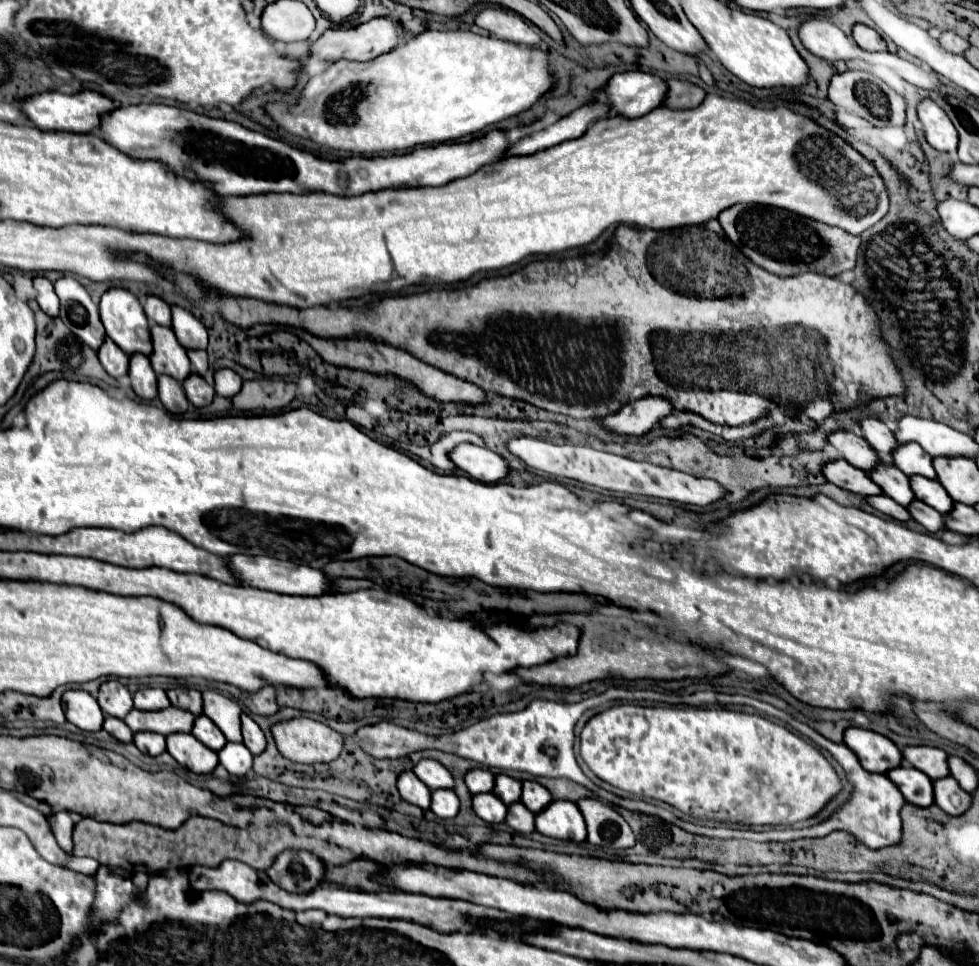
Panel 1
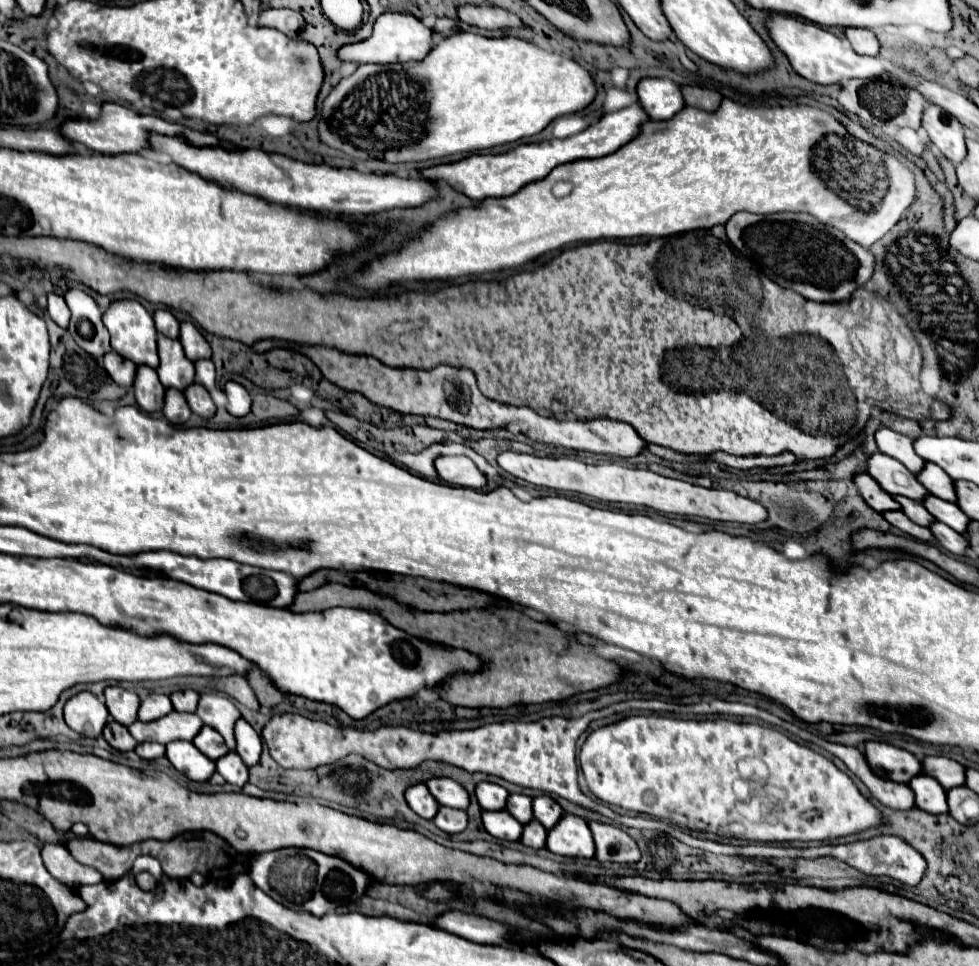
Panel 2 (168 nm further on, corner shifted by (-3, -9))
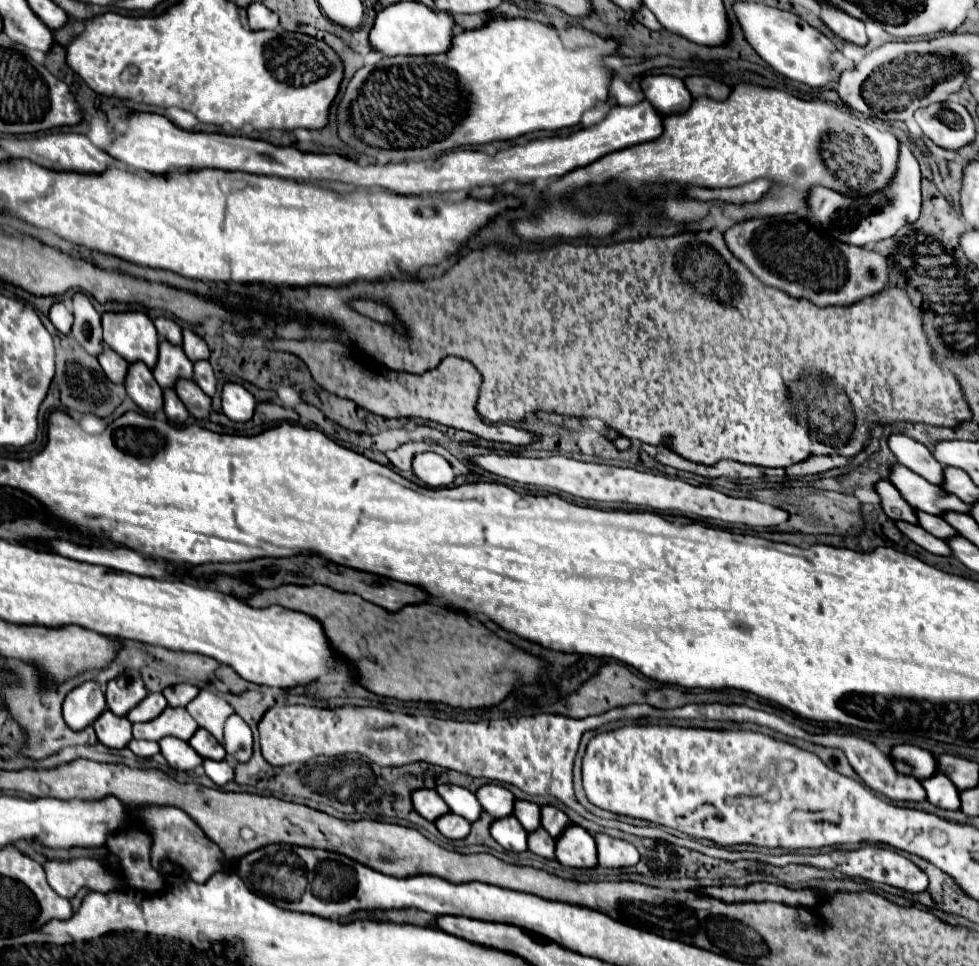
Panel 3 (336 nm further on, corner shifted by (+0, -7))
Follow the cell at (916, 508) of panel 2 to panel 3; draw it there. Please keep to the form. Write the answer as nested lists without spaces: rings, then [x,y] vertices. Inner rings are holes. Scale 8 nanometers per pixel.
[[[916,512],[918,514],[918,520],[920,520],[920,526],[924,530],[928,530],[930,534],[938,536],[940,540],[950,540],[952,536],[958,536],[958,532],[940,516],[932,516],[932,514],[926,514],[926,512]]]

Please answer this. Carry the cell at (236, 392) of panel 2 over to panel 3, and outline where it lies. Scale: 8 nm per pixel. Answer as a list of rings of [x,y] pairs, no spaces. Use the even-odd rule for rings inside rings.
[[[228,382],[222,390],[222,412],[234,422],[248,422],[254,416],[256,398],[242,386]]]

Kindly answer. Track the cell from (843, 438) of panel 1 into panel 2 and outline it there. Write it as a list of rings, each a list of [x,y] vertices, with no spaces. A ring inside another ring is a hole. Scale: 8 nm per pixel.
[[[881,452],[871,454],[867,458],[867,474],[879,482],[879,486],[889,494],[901,494],[913,500],[923,500],[929,492],[917,482],[915,474],[911,474],[901,462],[889,458]]]

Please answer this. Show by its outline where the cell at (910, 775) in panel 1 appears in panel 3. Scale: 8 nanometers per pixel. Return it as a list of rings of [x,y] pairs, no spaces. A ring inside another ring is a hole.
[[[934,774],[926,780],[922,780],[922,786],[928,794],[928,802],[932,802],[938,808],[946,810],[958,810],[960,808],[960,790],[948,780],[944,774]]]

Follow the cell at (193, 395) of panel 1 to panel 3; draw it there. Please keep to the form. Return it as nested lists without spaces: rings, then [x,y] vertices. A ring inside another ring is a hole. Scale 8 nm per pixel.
[[[178,380],[174,386],[176,394],[180,396],[180,400],[184,402],[184,406],[188,408],[188,412],[194,418],[206,418],[210,412],[210,398],[204,396],[204,392],[200,392],[200,388],[196,388],[196,384],[192,380]]]

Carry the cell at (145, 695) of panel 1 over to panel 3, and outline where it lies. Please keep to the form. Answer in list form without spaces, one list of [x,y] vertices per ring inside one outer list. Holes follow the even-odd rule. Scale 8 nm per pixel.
[[[148,694],[140,704],[136,704],[136,708],[132,708],[132,712],[128,712],[126,718],[130,722],[148,722],[154,720],[166,706],[168,704],[162,694]]]

